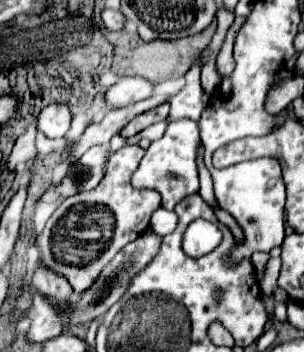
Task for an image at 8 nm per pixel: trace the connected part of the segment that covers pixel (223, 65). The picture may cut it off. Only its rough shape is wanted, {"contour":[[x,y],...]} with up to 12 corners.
{"contour":[[236,17],[230,25],[216,65],[222,77],[234,69],[234,37],[246,17]]}

